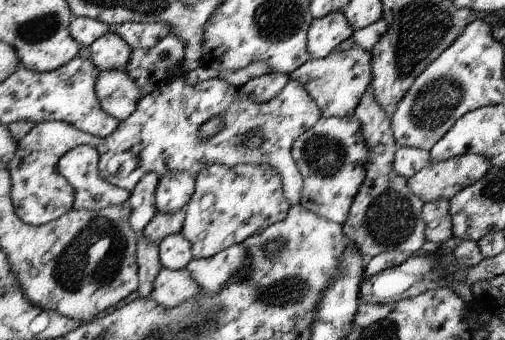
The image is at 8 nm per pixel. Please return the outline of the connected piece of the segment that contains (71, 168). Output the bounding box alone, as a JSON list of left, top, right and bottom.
[57,145,133,210]

